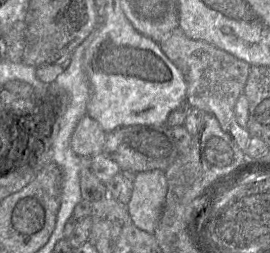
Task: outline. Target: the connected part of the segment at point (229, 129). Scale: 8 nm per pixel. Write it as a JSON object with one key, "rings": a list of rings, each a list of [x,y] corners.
{"rings":[[[179,27],[158,43],[183,73],[187,84],[186,102],[192,108],[214,115],[222,130],[244,151],[252,135],[247,128],[237,123],[235,105],[244,91],[251,65],[209,43],[187,37]]]}

